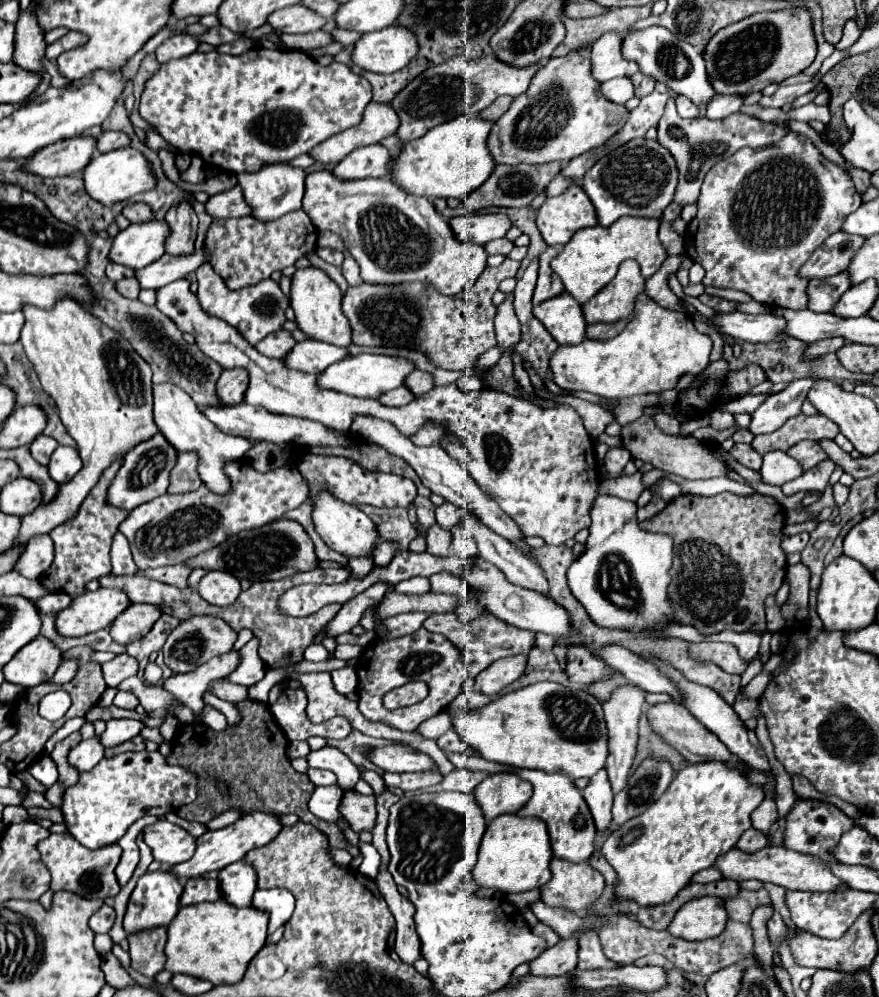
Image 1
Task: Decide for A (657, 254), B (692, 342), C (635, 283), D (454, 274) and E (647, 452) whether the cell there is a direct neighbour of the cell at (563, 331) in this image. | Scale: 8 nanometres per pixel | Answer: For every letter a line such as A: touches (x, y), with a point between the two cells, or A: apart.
A: touches (572, 297)
B: touches (573, 344)
C: touches (583, 314)
D: apart
E: apart

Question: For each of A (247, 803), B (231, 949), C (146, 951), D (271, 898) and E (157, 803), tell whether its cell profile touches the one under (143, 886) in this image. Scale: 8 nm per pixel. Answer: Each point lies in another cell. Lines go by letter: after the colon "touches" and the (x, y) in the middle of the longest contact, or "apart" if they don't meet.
A: apart
B: touches (175, 916)
C: touches (147, 929)
D: apart
E: apart

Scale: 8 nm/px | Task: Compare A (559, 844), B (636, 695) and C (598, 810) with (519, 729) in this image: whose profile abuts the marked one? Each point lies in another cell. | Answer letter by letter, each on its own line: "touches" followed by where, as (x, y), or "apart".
A: touches (547, 771)
B: touches (607, 735)
C: touches (597, 771)

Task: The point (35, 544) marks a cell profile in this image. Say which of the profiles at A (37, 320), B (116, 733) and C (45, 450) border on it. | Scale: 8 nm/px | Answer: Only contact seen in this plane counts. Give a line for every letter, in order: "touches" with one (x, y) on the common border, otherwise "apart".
A: touches (34, 536)
B: apart
C: apart

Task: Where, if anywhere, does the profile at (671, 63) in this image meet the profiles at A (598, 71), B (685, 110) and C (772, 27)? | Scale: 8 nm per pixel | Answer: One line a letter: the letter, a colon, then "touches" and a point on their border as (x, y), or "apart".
A: touches (628, 58)
B: touches (689, 100)
C: touches (707, 73)

